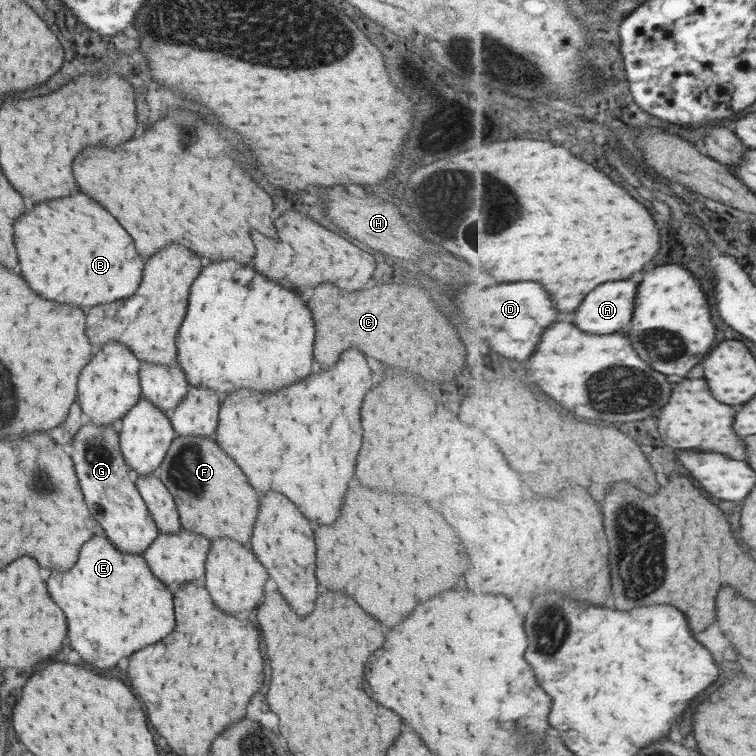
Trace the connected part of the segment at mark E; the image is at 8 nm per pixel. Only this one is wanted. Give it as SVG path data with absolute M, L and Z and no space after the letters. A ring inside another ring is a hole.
M99 526L96 534L88 541L88 544L80 550L78 562L62 572L62 574L50 574L48 580L48 592L50 598L62 608L68 622L68 638L72 650L80 652L82 658L102 670L110 670L118 664L120 658L126 658L140 648L160 642L174 630L174 610L172 610L172 594L168 588L158 582L149 564L141 554L122 554L106 536Z

